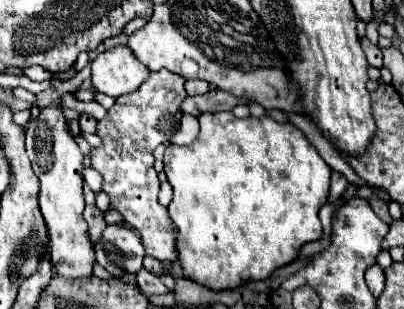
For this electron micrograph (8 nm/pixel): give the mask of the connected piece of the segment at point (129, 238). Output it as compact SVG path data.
M107 225L103 237L95 247L97 263L105 267L113 277L125 273L139 273L143 267L145 247L141 247L141 237L123 225Z

